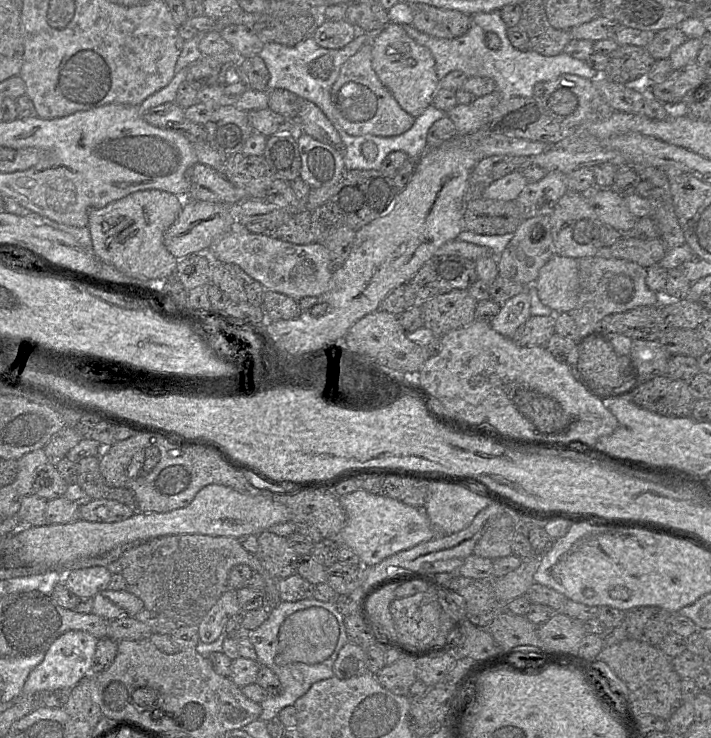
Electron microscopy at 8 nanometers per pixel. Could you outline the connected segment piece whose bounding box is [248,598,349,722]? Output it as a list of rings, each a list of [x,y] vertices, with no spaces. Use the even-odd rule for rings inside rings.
[[[314,598],[294,602],[280,601],[268,618],[249,633],[248,639],[254,646],[259,664],[270,668],[278,676],[282,685],[279,695],[269,696],[260,703],[262,712],[259,719],[265,722],[278,717],[283,708],[292,706],[314,683],[333,677],[333,664],[340,649],[349,641],[344,626],[344,616],[338,611],[335,603],[321,602]]]

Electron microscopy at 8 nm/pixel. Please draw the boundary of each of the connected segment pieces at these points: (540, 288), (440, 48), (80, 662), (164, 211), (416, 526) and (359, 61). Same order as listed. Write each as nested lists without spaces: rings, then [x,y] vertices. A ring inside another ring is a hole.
[[[555,254],[539,271],[534,286],[545,306],[557,313],[571,312],[579,297],[577,259]]]
[[[500,11],[477,12],[470,16],[472,23],[469,30],[454,39],[436,38],[418,31],[412,25],[401,25],[410,38],[430,50],[435,59],[435,69],[439,80],[457,70],[463,72],[468,78],[493,79],[496,92],[502,98],[529,98],[533,97],[534,88],[538,83],[554,80],[563,74],[577,75],[589,80],[601,76],[601,73],[590,68],[585,61],[575,59],[564,52],[556,56],[543,56],[531,49],[520,51],[514,48],[508,39],[508,26],[502,20]],[[490,32],[497,34],[500,38],[500,47],[497,50],[486,45],[485,37]]]
[[[68,631],[60,635],[49,646],[42,662],[30,672],[22,688],[22,696],[73,688],[90,674],[97,641],[97,638],[83,631]]]
[[[145,190],[134,192],[103,208],[91,211],[87,227],[92,240],[93,253],[104,264],[133,278],[164,281],[172,277],[178,260],[165,247],[163,237],[176,221],[183,204],[184,199],[174,194],[160,190]]]
[[[363,489],[339,496],[339,501],[346,512],[346,523],[338,541],[358,555],[362,566],[374,566],[391,555],[434,538],[434,530],[423,508]]]
[[[365,44],[340,69],[331,89],[334,116],[340,126],[352,136],[397,136],[408,131],[415,117],[407,113],[381,83],[372,68],[372,44]]]

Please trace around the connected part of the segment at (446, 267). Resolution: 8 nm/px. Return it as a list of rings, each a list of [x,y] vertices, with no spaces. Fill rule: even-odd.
[[[442,255],[433,258],[439,284],[439,293],[454,289],[468,290],[479,278],[473,260],[457,256]]]

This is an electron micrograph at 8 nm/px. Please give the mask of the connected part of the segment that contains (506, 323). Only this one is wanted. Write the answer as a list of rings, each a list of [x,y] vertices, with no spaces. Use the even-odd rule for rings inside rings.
[[[526,289],[501,305],[490,326],[501,335],[511,338],[517,328],[531,316],[530,306],[530,295]]]

